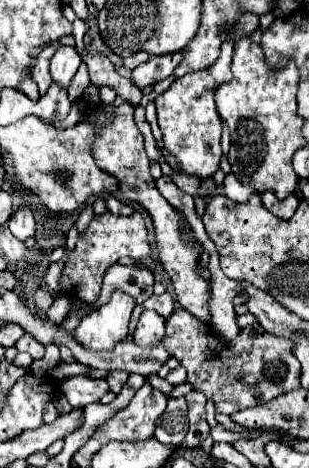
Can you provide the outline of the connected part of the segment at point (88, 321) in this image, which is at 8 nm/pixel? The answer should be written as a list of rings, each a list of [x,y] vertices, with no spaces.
[[[121,290],[111,294],[111,300],[93,310],[81,320],[73,338],[87,350],[111,350],[129,334],[129,318],[135,300]]]

